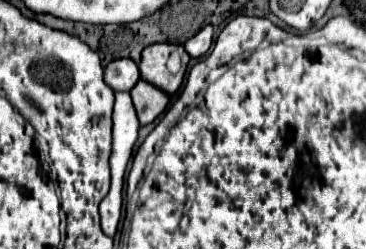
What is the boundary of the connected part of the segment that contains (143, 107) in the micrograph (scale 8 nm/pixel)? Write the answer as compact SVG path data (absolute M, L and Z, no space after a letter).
M144 79L138 81L138 85L130 91L130 95L134 99L134 107L140 117L140 125L152 123L170 103L168 93L164 93L162 89L158 89L156 85L152 85Z

